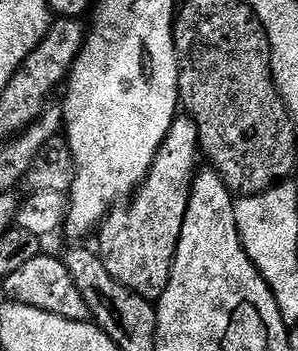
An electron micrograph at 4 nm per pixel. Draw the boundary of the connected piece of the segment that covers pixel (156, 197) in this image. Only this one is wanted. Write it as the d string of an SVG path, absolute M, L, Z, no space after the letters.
M178 117L159 149L148 177L128 202L114 207L105 216L105 222L99 228L99 254L107 273L144 299L161 299L167 289L179 245L179 233L183 229L183 217L187 217L193 176L199 170L197 155L199 159L200 146L197 124L192 118Z

